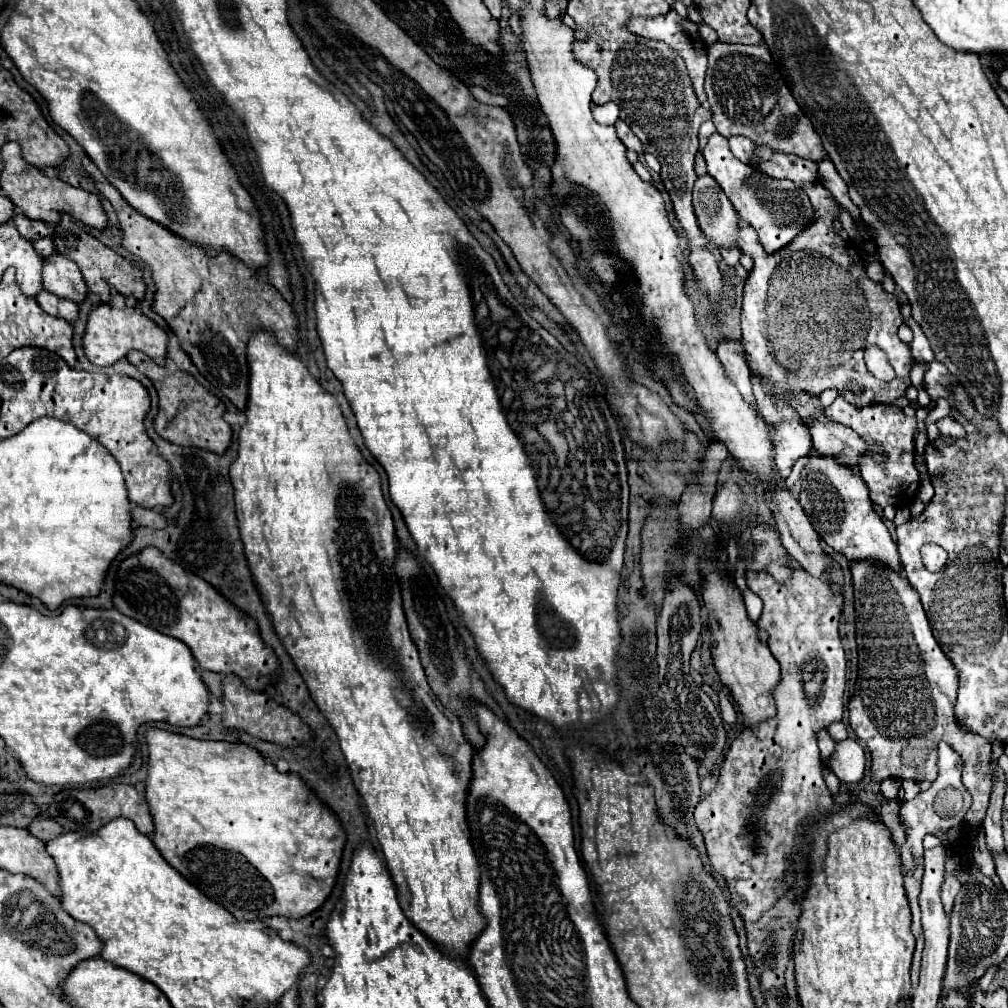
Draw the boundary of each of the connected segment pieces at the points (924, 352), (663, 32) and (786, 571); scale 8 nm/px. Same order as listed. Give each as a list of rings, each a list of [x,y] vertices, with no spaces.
[[[909,319],[907,323],[909,323],[911,331],[913,331],[913,341],[911,341],[913,359],[915,359],[915,361],[925,361],[925,363],[933,361],[933,349],[931,349],[931,345],[929,345],[925,333],[921,331],[921,327],[919,327],[913,319]]]
[[[671,11],[669,15],[665,15],[665,17],[655,17],[655,19],[649,19],[649,17],[631,19],[631,21],[629,21],[629,31],[637,33],[637,35],[641,35],[641,37],[649,37],[649,39],[661,41],[661,43],[669,45],[673,51],[677,51],[677,53],[683,57],[685,65],[687,65],[687,71],[689,71],[689,77],[691,77],[693,91],[695,91],[697,99],[699,99],[701,103],[707,103],[705,89],[703,89],[703,77],[705,77],[705,69],[707,69],[707,45],[701,41],[695,23],[691,23],[689,19],[681,19],[675,11]]]
[[[773,561],[767,565],[767,573],[773,575],[773,579],[781,585],[787,585],[789,579],[791,579],[791,569],[785,567],[785,565],[775,565]]]

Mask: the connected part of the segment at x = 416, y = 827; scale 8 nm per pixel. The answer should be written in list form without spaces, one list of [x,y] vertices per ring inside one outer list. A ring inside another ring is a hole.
[[[255,329],[249,335],[247,341],[247,363],[249,363],[249,399],[245,407],[245,417],[247,421],[243,423],[239,431],[239,449],[237,457],[229,467],[229,479],[233,485],[235,493],[235,507],[237,507],[237,521],[241,529],[241,539],[245,545],[245,555],[249,561],[249,567],[255,575],[255,581],[261,589],[261,593],[267,599],[267,609],[273,615],[275,631],[283,637],[283,643],[297,665],[301,677],[305,679],[309,693],[313,701],[317,703],[319,711],[329,719],[331,727],[335,729],[341,751],[347,759],[353,783],[361,797],[365,799],[365,805],[369,809],[369,817],[375,823],[377,829],[377,841],[379,847],[385,855],[389,873],[397,885],[399,891],[399,903],[413,921],[413,925],[427,933],[441,949],[449,951],[451,955],[467,955],[469,943],[481,933],[483,929],[483,917],[477,911],[477,887],[479,887],[479,863],[473,853],[471,841],[469,841],[469,831],[467,831],[467,821],[465,821],[465,795],[471,779],[471,757],[473,757],[473,747],[465,739],[461,731],[461,721],[457,715],[453,715],[449,709],[441,705],[437,695],[431,691],[425,671],[419,661],[417,647],[413,645],[409,637],[409,629],[405,623],[405,615],[401,609],[401,589],[395,573],[395,555],[397,555],[397,541],[395,541],[395,527],[393,527],[393,517],[391,511],[383,499],[381,493],[381,477],[379,473],[363,459],[359,447],[353,443],[349,435],[347,421],[341,413],[341,407],[335,399],[333,393],[325,391],[321,383],[311,375],[309,367],[305,361],[293,353],[291,349],[283,347],[273,333],[267,329]]]

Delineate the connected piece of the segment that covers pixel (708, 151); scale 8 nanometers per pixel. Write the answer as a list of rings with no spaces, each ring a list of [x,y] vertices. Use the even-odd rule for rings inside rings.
[[[715,133],[709,139],[703,151],[703,157],[707,161],[707,173],[713,175],[713,179],[721,185],[723,193],[733,203],[737,215],[749,221],[749,225],[757,231],[759,241],[767,253],[777,253],[777,249],[783,249],[785,245],[789,245],[793,237],[803,233],[815,221],[815,209],[807,193],[801,191],[801,187],[793,185],[793,181],[767,177],[765,173],[753,169],[751,165],[741,163],[731,153],[729,141],[719,133]]]

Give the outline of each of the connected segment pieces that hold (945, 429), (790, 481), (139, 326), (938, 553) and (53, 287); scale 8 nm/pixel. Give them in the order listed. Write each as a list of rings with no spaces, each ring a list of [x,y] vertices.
[[[944,417],[938,420],[937,427],[941,435],[952,436],[954,438],[966,437],[966,432],[963,427],[951,417]]]
[[[808,456],[799,458],[792,467],[789,477],[785,480],[786,488],[790,489],[800,479],[801,471],[809,461]]]
[[[113,299],[109,303],[101,303],[101,305],[93,307],[93,311],[87,317],[87,325],[85,325],[85,333],[83,333],[83,339],[81,339],[81,347],[85,351],[85,357],[93,365],[99,365],[99,367],[113,365],[115,361],[123,359],[125,353],[131,351],[131,349],[139,349],[139,351],[147,353],[157,365],[165,365],[167,335],[149,317],[137,313],[133,307],[125,305],[121,299]]]
[[[925,545],[921,549],[921,555],[923,555],[925,567],[933,569],[933,571],[941,569],[945,565],[945,561],[947,561],[947,553],[941,547],[937,547],[937,545]]]
[[[59,253],[43,259],[43,289],[75,303],[81,303],[87,295],[87,285],[79,267]]]

